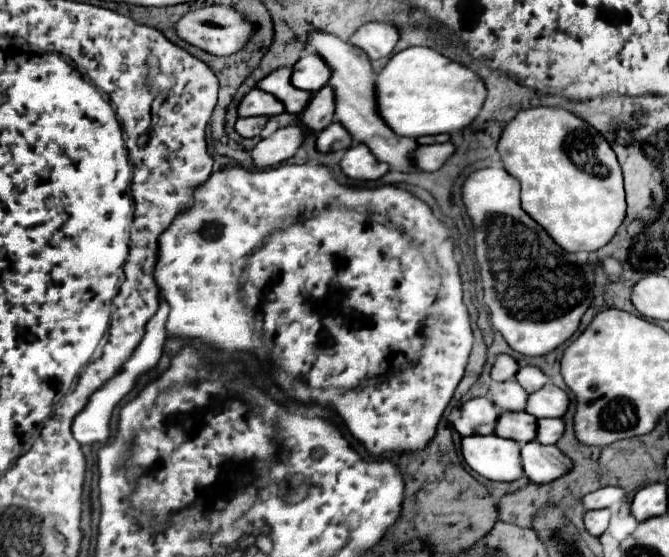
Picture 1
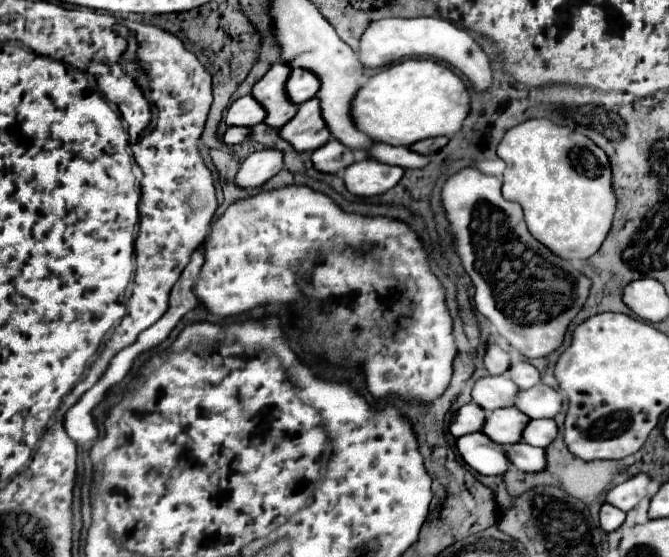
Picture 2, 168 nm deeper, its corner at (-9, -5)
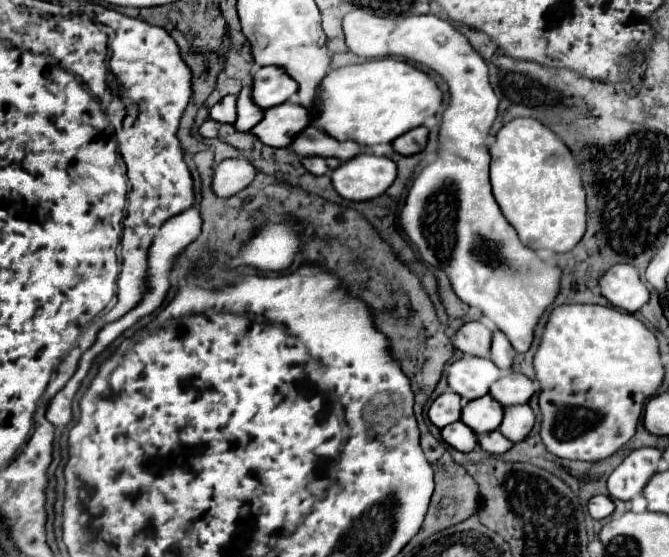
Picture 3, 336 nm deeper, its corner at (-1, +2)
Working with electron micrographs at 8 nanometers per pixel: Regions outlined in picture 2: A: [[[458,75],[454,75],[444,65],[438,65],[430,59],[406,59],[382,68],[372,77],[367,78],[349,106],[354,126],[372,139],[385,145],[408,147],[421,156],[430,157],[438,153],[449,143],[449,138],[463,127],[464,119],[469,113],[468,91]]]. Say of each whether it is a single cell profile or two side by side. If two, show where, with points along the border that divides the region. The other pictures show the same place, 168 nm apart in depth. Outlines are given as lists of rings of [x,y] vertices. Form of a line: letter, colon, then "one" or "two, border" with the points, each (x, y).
A: two, border (448, 138), (442, 135), (429, 136), (414, 142), (410, 147)

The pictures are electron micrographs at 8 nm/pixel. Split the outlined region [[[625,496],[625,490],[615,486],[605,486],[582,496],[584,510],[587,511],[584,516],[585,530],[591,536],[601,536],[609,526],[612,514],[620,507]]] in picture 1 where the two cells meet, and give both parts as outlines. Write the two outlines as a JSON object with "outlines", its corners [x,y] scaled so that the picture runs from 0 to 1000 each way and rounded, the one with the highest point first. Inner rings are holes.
{"outlines":[[[[904,873],[904,876],[897,876],[897,880],[870,890],[868,898],[874,917],[904,912],[919,917],[927,910],[934,890],[936,885],[931,876]]],[[[909,912],[874,919],[874,952],[877,952],[883,962],[898,962],[907,944],[910,944],[916,921],[918,916]]]]}

